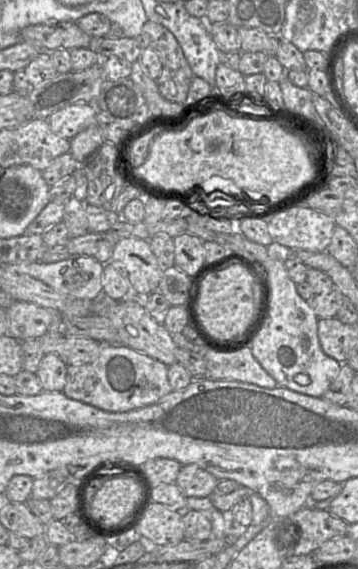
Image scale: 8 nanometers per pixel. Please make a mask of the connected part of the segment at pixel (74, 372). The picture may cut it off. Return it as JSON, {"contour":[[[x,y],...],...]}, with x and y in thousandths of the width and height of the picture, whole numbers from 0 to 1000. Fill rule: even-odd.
{"contour":[[[285,605],[285,617],[257,636],[190,641],[176,691],[291,722],[341,726],[439,708],[480,689],[469,643],[349,606]]]}

